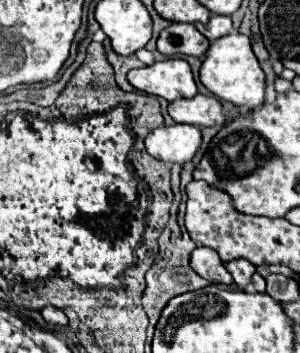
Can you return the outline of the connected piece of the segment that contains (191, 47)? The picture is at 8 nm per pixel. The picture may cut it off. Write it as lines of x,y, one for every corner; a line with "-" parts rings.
172,23
158,37
158,51
164,55
184,53
202,59
210,47
210,41
198,33
190,23

